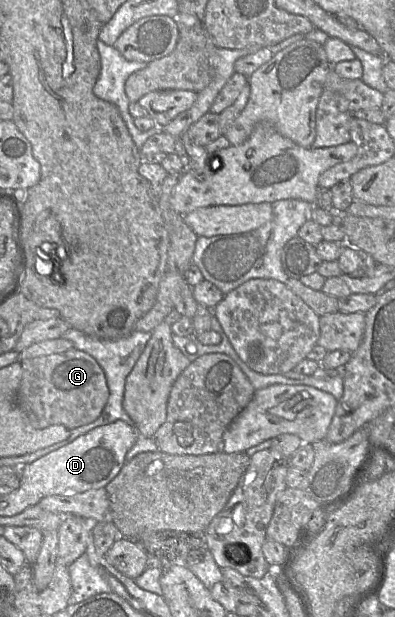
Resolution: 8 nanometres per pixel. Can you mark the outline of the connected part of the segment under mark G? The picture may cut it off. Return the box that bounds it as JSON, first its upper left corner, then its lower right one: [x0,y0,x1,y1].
[17,347,109,430]

